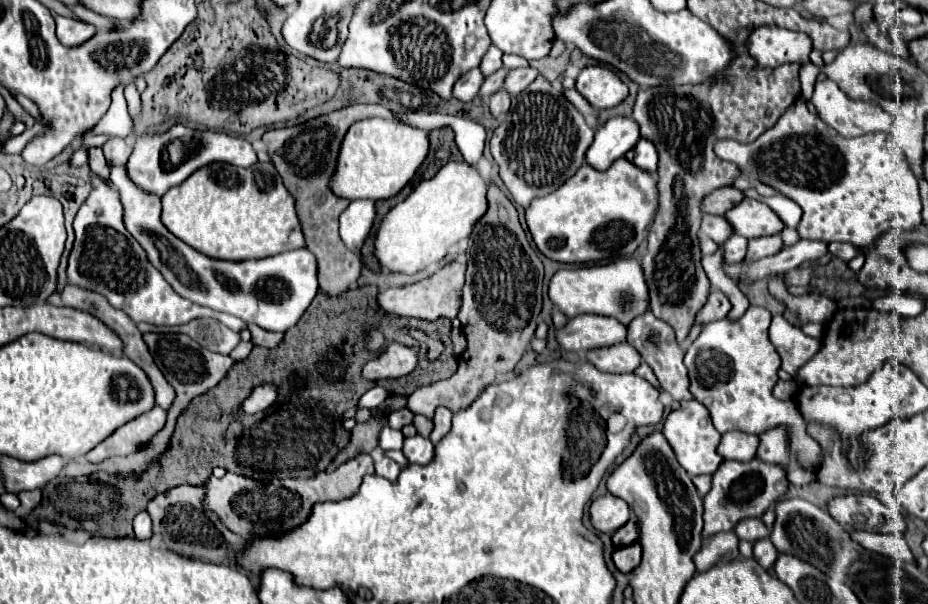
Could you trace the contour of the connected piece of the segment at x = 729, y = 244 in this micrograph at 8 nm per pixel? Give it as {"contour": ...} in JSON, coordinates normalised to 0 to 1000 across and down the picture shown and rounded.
{"contour":[[[789,389],[778,409],[780,409],[780,435],[795,435],[804,425],[806,396],[802,396],[797,389]]]}

